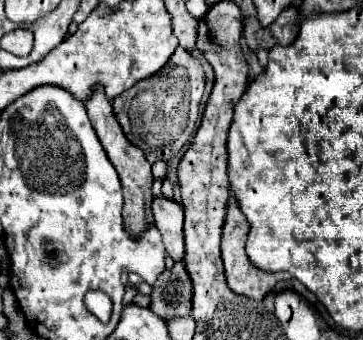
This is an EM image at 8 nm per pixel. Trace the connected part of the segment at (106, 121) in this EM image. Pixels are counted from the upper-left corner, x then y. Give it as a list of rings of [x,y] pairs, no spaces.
[[[98,85],[94,87],[90,99],[86,101],[86,111],[90,117],[90,123],[108,155],[108,159],[112,161],[112,165],[116,167],[118,175],[120,175],[120,183],[124,189],[124,223],[126,229],[134,235],[140,235],[146,227],[152,225],[152,173],[150,173],[150,163],[144,157],[144,151],[140,151],[140,147],[132,145],[126,135],[122,133],[122,127],[112,111],[112,103],[106,99],[104,89]]]

